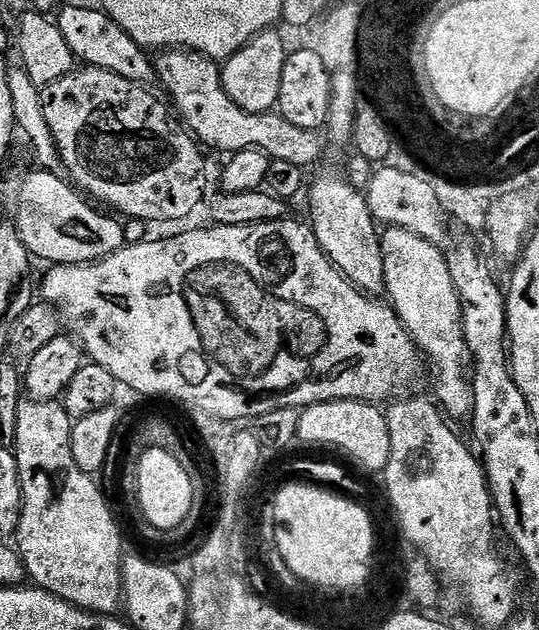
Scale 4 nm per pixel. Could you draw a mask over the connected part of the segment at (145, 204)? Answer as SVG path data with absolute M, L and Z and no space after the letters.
M80 66L65 73L52 84L45 85L40 92L40 100L46 124L50 128L50 134L53 135L67 175L81 193L89 192L93 196L91 197L93 201L101 200L102 203L109 204L113 208L111 209L113 213L121 212L116 214L124 218L146 220L181 218L202 201L200 194L200 175L204 172L204 160L200 157L202 148L177 123L169 105L148 91L152 90L113 72Z

